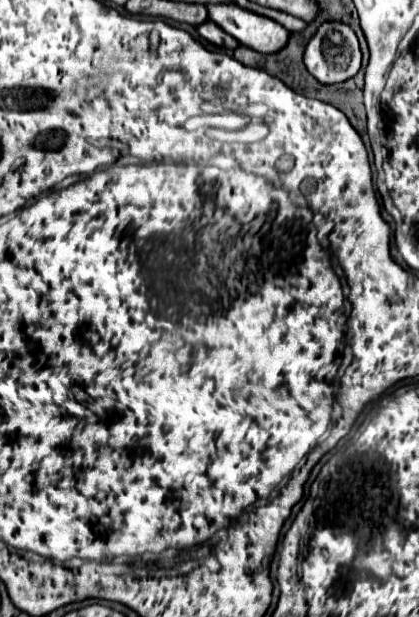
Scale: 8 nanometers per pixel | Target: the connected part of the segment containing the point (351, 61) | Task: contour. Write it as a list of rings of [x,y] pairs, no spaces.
[[[325,21],[317,27],[317,31],[311,35],[305,53],[303,53],[303,61],[307,65],[307,71],[321,83],[331,85],[331,83],[343,83],[349,77],[353,77],[359,67],[361,67],[361,51],[359,51],[359,41],[355,31],[341,23],[341,21]]]

